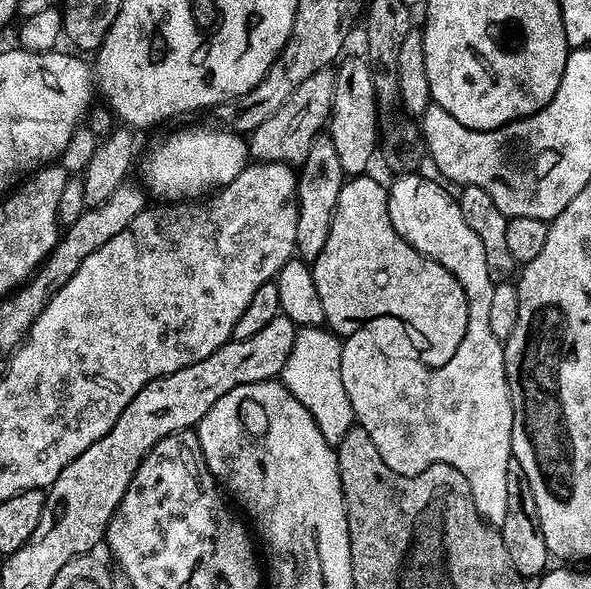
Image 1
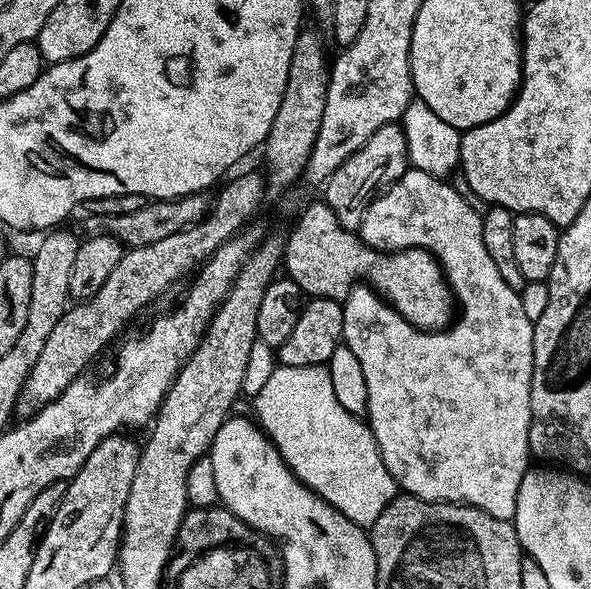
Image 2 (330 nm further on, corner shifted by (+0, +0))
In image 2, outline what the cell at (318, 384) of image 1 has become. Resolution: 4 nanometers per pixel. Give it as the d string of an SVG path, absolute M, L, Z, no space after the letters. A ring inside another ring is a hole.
M280 364L276 366L273 370L273 374L267 379L266 386L263 386L262 390L258 391L258 394L251 401L251 404L253 410L256 411L256 413L254 413L255 419L258 421L260 427L264 429L268 439L272 441L272 444L280 452L280 457L288 463L288 469L290 469L311 492L317 492L330 506L334 506L343 516L350 518L350 522L361 526L371 526L378 516L382 514L382 510L386 510L386 506L389 502L398 495L397 482L390 474L390 470L386 470L386 462L382 462L382 454L378 450L378 442L374 438L374 434L361 417L350 414L338 402L337 396L334 395L334 385L330 382L330 374L325 365L286 366L285 364Z

